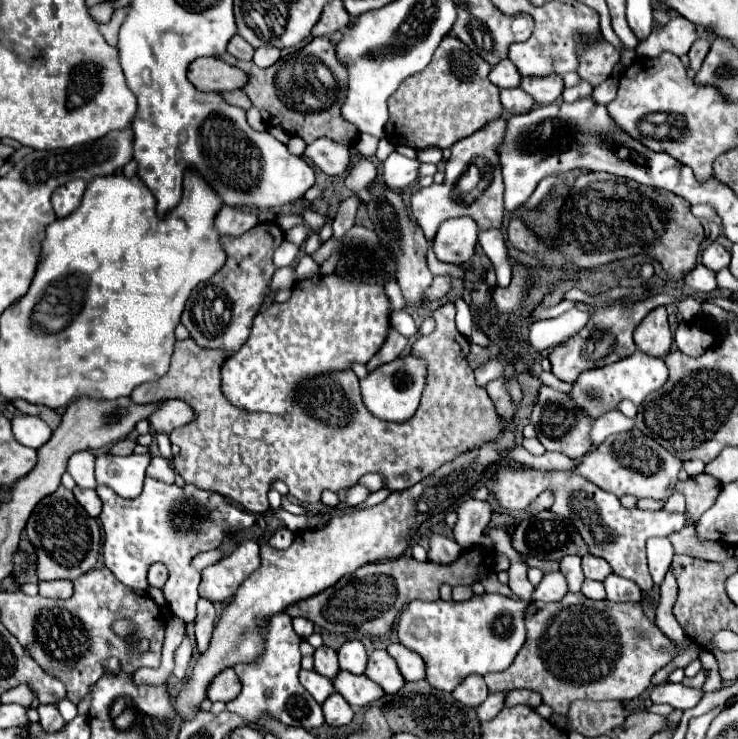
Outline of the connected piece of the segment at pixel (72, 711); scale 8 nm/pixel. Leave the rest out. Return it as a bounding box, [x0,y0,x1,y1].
[57,697,77,721]

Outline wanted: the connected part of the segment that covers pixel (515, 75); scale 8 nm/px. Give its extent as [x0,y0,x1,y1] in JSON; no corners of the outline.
[489,59,521,89]

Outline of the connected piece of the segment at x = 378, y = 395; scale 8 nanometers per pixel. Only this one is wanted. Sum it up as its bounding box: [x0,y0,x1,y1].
[361,355,425,423]

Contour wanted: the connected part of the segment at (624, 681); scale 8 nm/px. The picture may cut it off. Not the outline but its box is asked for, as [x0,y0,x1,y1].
[485,593,681,715]

